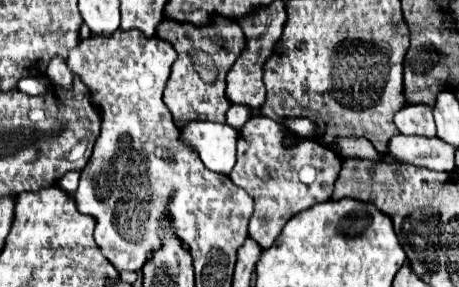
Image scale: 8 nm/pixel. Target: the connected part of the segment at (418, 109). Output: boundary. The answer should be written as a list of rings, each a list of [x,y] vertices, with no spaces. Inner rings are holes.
[[[406,105],[394,115],[394,123],[404,135],[436,137],[432,109],[428,105]]]

